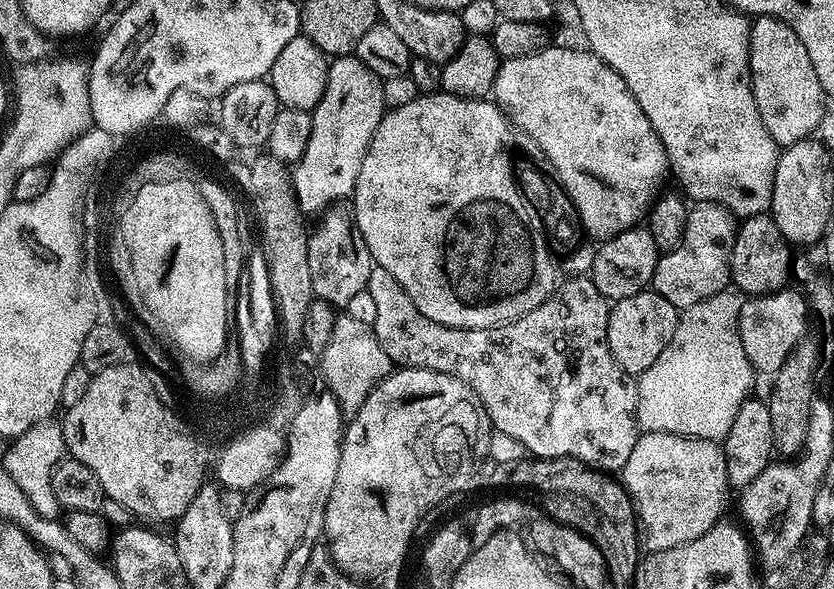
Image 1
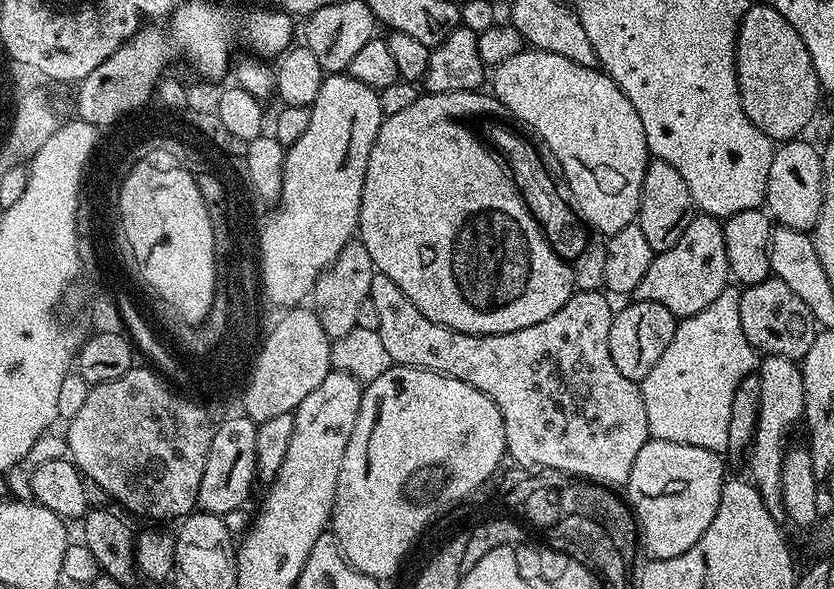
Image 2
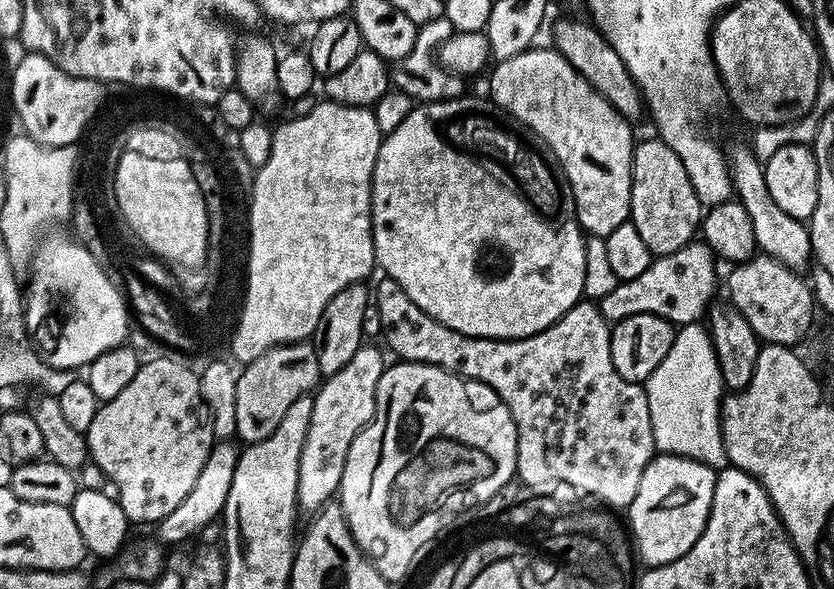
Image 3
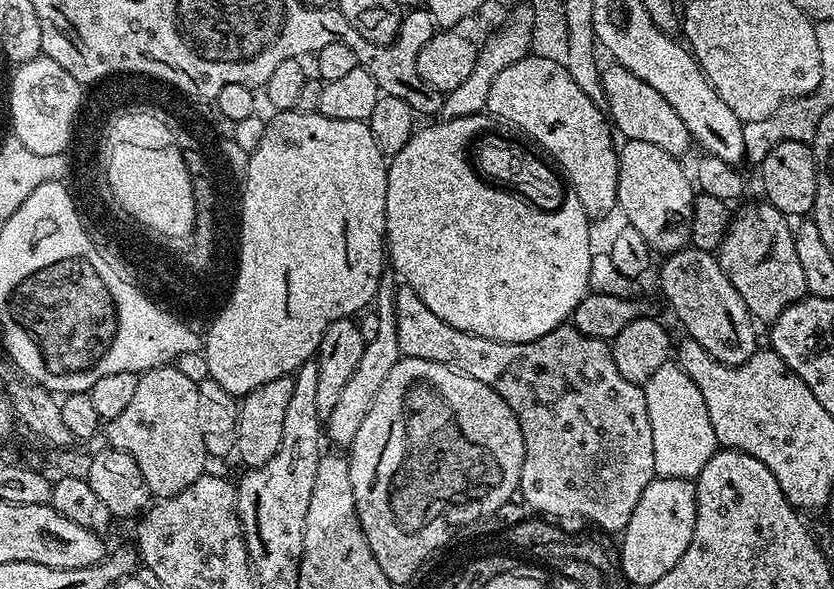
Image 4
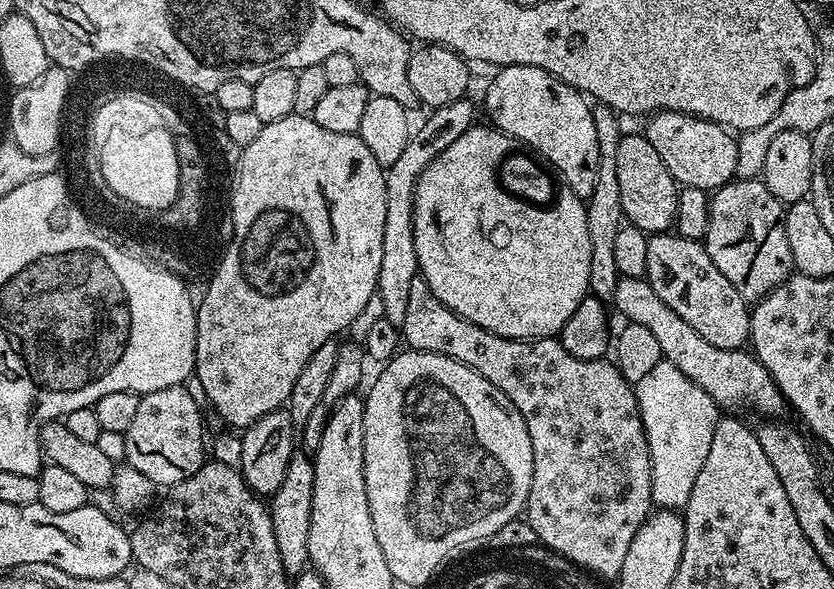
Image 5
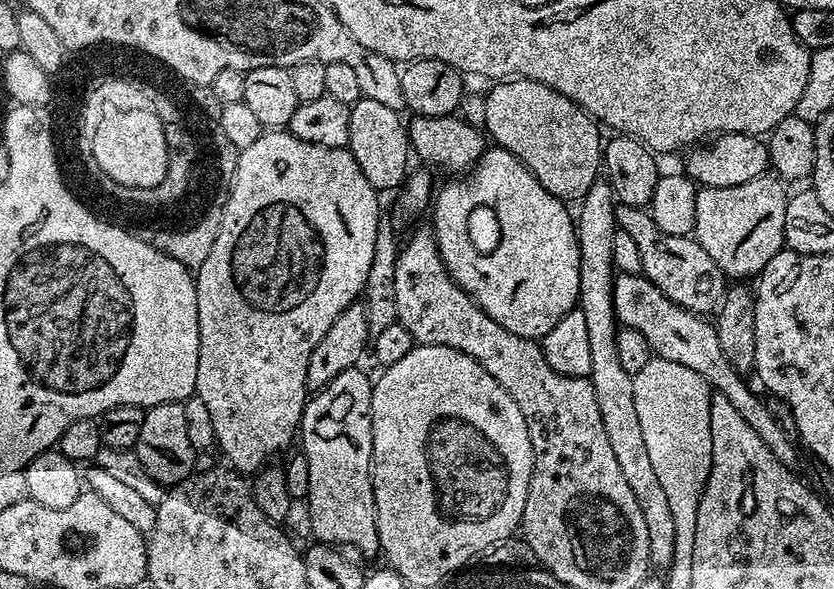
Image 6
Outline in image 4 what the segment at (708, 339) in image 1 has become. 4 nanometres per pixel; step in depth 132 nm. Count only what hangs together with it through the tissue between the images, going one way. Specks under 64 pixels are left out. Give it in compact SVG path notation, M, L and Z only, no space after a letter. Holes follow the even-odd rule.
M675 362L658 366L658 370L654 370L654 374L642 387L646 410L650 414L650 430L654 430L656 476L695 481L702 466L706 466L706 462L710 462L718 450L714 426L710 426L710 414L706 414L702 390L694 386L692 379Z

